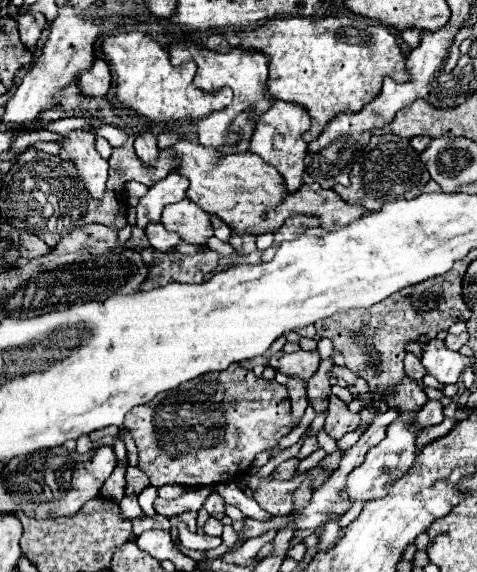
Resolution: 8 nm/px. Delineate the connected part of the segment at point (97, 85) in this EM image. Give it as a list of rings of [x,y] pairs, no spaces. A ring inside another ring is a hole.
[[[96,58],[94,64],[88,70],[84,70],[84,74],[80,74],[80,90],[86,96],[106,96],[110,84],[112,84],[110,66],[102,58]]]

